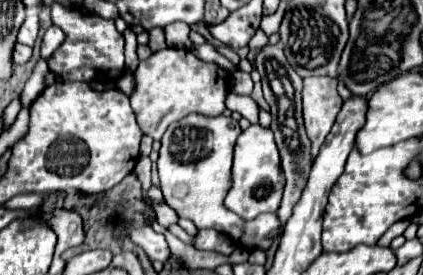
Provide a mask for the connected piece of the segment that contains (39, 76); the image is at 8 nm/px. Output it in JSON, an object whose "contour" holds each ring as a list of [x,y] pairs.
{"contour":[[[38,60],[34,64],[34,70],[32,70],[32,76],[28,78],[22,94],[20,94],[20,102],[22,102],[22,108],[28,108],[36,96],[40,96],[40,92],[44,90],[46,86],[46,74],[48,74],[48,64],[46,60]]]}

